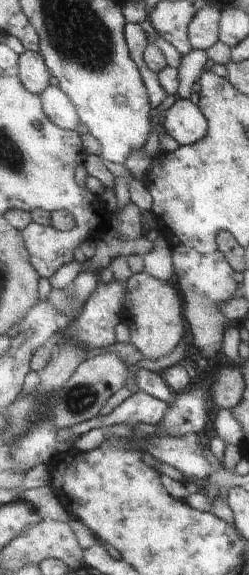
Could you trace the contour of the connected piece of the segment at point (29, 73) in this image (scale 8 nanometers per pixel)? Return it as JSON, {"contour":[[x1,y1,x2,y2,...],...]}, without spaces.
{"contour":[[25,51,20,58,19,66,16,70,17,75,22,80,25,88,29,92,41,96,46,88,51,86,51,76,49,67,43,55,33,54,33,52]]}

